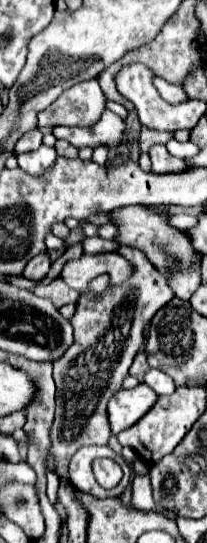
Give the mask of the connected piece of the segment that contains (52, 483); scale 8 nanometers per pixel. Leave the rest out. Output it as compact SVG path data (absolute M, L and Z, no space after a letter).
M47 469L47 497L51 505L57 505L57 487L59 487L59 477Z

